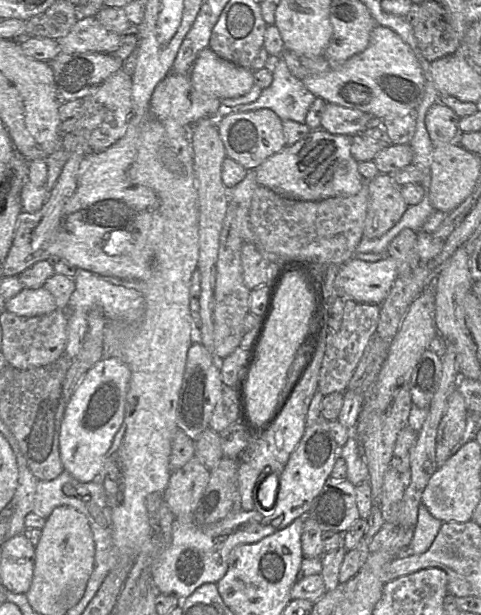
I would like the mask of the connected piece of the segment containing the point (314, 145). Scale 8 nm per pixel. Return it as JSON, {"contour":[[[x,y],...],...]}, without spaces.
{"contour":[[[320,127],[257,166],[254,170],[256,181],[276,194],[293,200],[321,201],[353,196],[360,191],[364,179],[358,172],[359,163],[352,157],[350,148],[351,136],[332,134]]]}

